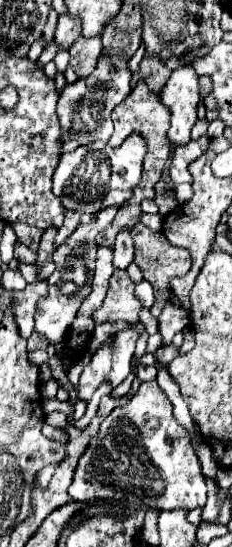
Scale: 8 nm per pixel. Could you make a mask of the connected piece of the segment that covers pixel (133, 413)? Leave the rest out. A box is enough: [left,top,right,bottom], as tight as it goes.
[69,380,207,510]

